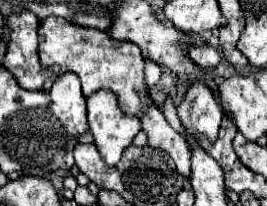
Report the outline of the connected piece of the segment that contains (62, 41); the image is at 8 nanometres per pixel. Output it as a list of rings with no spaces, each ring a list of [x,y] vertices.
[[[49,16],[49,18],[41,20],[41,24],[39,24],[39,60],[41,60],[41,66],[45,66],[45,68],[59,64],[63,70],[75,72],[81,80],[85,96],[91,96],[93,92],[97,92],[101,88],[111,90],[117,96],[121,110],[125,110],[127,114],[139,116],[139,120],[143,124],[143,132],[147,132],[149,146],[165,150],[173,158],[177,172],[185,178],[185,182],[189,182],[191,150],[189,150],[185,138],[167,124],[161,108],[157,108],[153,104],[151,96],[145,94],[143,56],[135,44],[117,42],[101,30],[83,28],[79,24],[67,22],[65,18]]]

